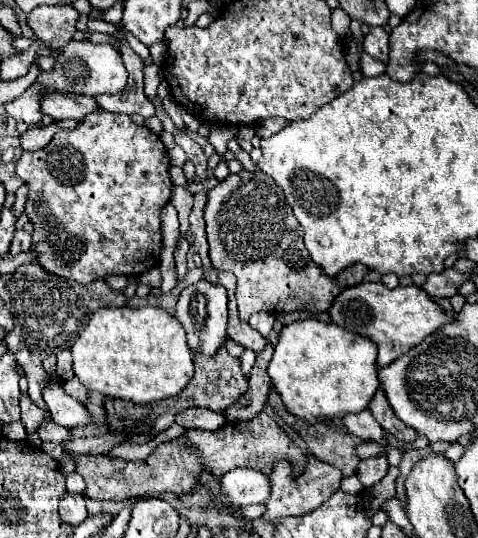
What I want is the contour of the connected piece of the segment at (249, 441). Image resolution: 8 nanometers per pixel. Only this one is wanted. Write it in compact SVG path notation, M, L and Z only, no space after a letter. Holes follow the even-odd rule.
M260 412L260 416L252 420L228 422L214 432L188 430L182 438L160 444L148 458L136 462L126 462L108 454L72 454L70 458L76 464L76 472L86 480L86 494L94 500L128 500L138 496L158 496L166 490L190 492L196 488L196 478L202 472L204 464L210 466L216 476L222 476L234 468L254 468L268 476L272 472L272 464L280 458L292 460L296 474L300 474L306 464L304 452L266 412ZM186 442L190 442L192 448L184 448Z

